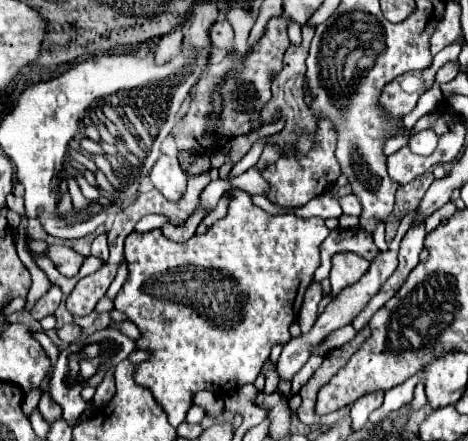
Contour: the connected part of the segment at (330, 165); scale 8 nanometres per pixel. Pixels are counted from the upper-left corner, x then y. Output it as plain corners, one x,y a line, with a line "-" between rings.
317,118
317,140
321,140
321,144
317,148
313,148
313,152
309,152
309,156
301,156
301,160
289,160
289,156
281,156
277,162
265,166
263,178
269,184
267,198
273,204
277,204
285,210
301,208
311,198
323,194
341,176
341,168
339,168
339,162
335,158
337,130
329,118

